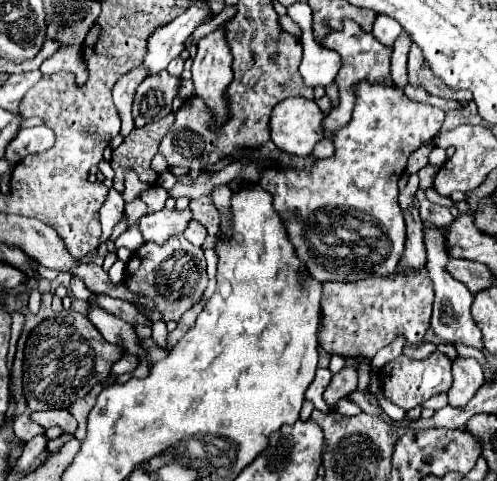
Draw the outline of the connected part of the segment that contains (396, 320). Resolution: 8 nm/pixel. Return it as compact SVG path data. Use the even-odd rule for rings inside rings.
M400 272L392 280L370 276L358 282L326 282L322 284L322 310L324 310L324 326L320 330L320 346L328 354L340 356L356 356L362 354L366 358L374 358L374 354L388 346L398 334L404 334L410 344L422 344L426 328L430 326L432 316L434 290L430 278L424 272Z

